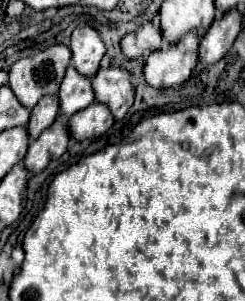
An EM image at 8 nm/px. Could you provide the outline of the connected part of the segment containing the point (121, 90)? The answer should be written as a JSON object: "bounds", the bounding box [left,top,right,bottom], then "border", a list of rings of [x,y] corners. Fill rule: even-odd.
{"bounds":[92,63,134,119],"border":[[[114,63],[106,69],[100,69],[92,77],[92,87],[96,101],[108,105],[116,119],[122,119],[134,103],[134,85],[130,81],[130,71],[124,65]]]}

